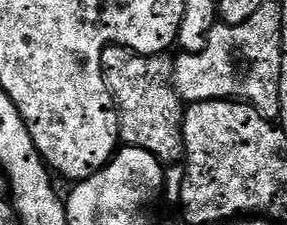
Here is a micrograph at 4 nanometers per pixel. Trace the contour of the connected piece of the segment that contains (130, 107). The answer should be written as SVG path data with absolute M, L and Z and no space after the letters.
M111 46L102 55L102 73L118 109L121 143L146 150L162 165L181 165L186 154L182 133L184 101L174 88L174 60L166 54L144 56L128 48Z

